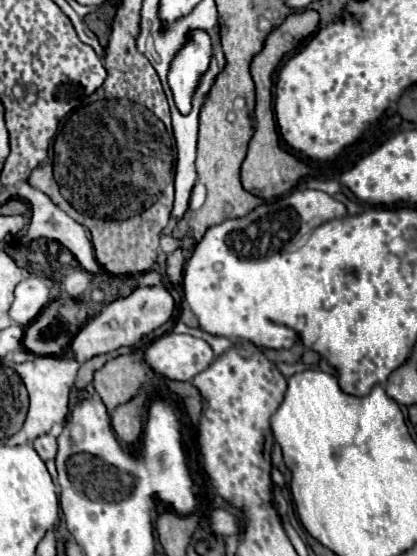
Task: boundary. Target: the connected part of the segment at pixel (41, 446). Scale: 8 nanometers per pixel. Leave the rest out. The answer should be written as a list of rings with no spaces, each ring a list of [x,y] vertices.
[[[50,433],[38,437],[38,439],[34,441],[34,449],[36,449],[36,453],[40,455],[42,461],[54,459],[54,457],[56,457],[56,437],[50,435]]]

